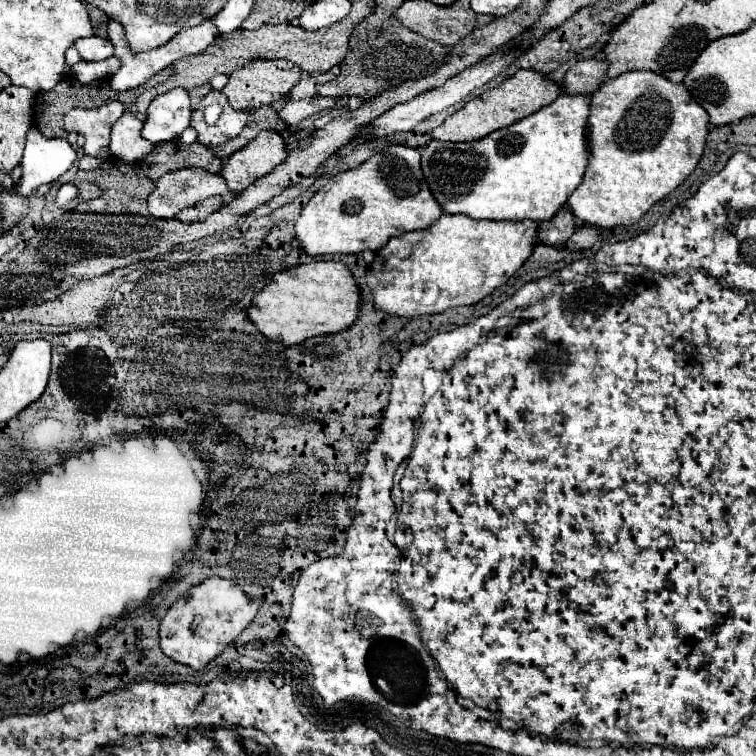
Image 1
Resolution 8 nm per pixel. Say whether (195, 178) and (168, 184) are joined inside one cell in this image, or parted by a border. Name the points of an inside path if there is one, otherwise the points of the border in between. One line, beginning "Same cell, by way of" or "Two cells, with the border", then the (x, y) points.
Same cell, by way of (183, 176)

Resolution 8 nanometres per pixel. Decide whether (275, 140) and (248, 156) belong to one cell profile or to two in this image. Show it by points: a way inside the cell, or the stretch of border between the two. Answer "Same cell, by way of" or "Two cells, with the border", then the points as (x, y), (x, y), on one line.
Same cell, by way of (255, 156)

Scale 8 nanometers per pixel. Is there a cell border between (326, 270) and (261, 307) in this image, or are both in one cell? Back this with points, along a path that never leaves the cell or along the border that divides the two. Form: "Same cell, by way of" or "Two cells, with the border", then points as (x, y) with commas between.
Same cell, by way of (266, 299)

